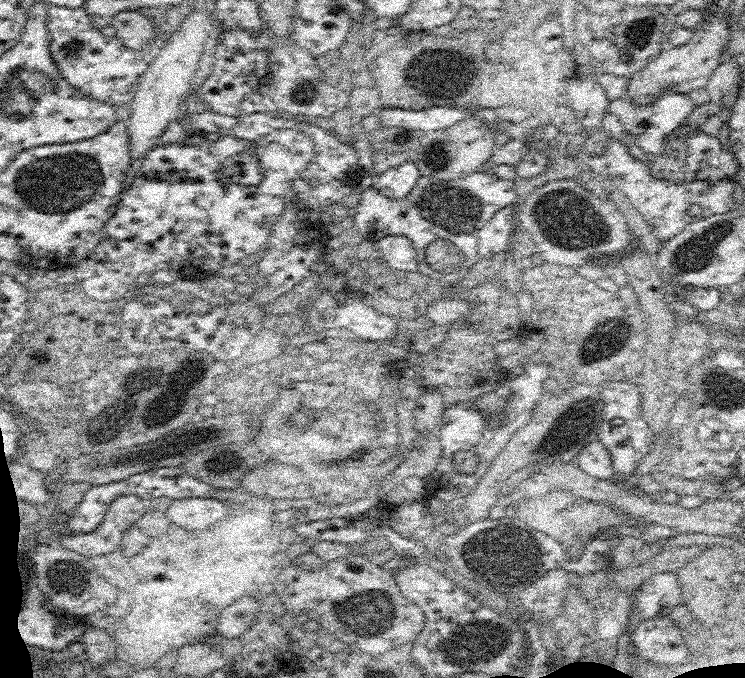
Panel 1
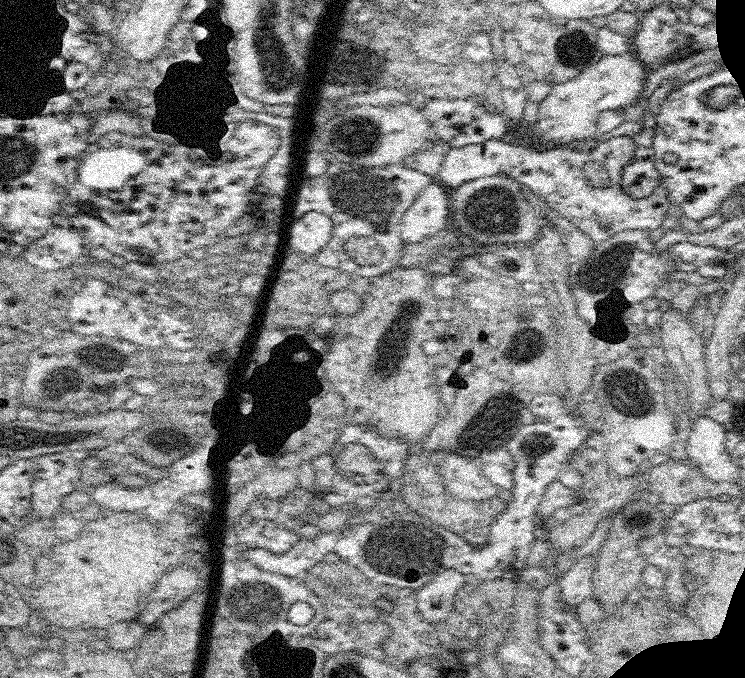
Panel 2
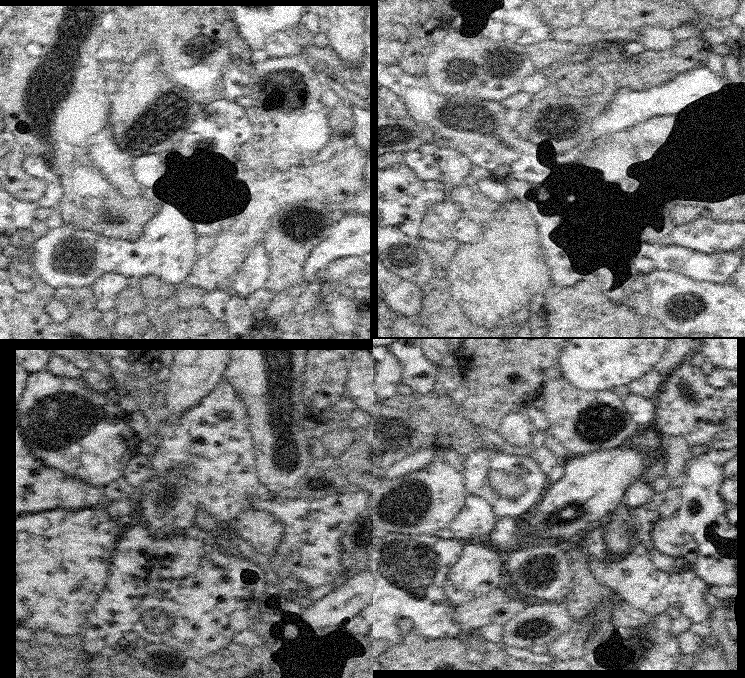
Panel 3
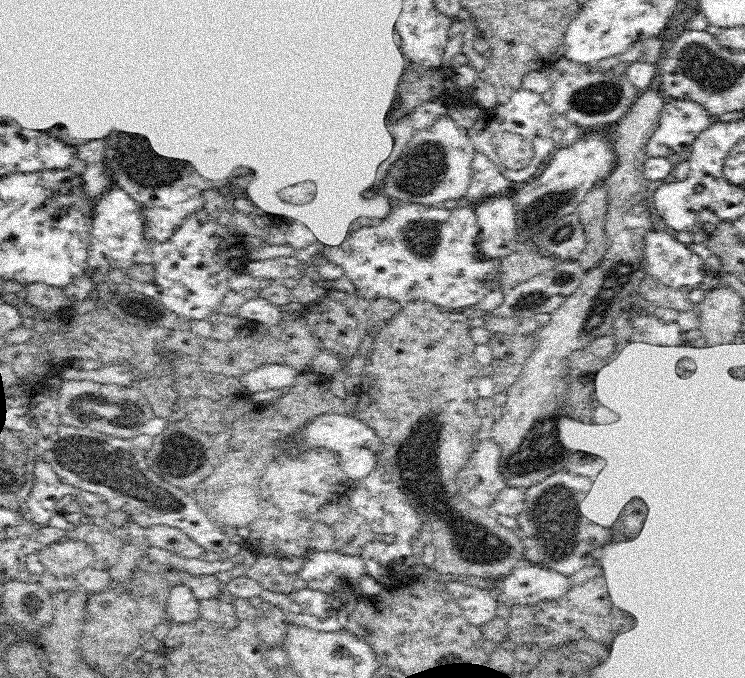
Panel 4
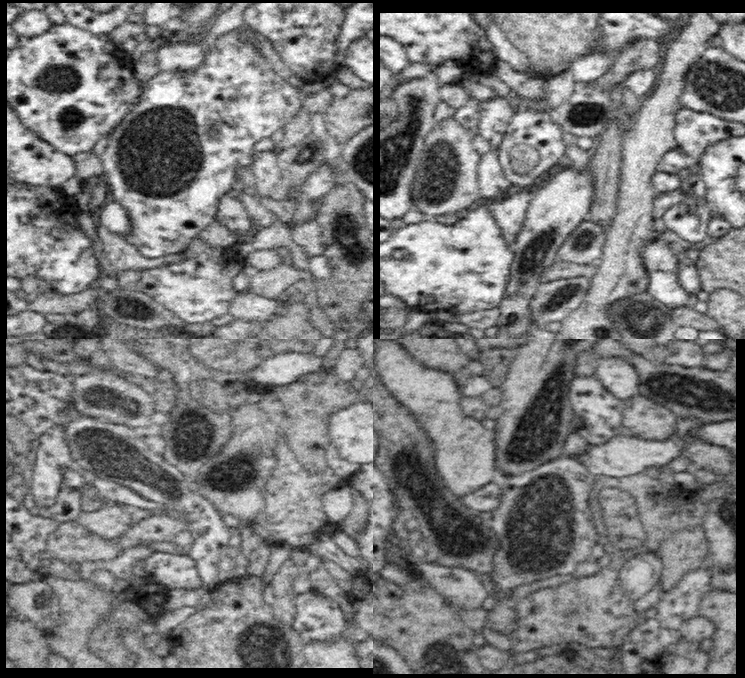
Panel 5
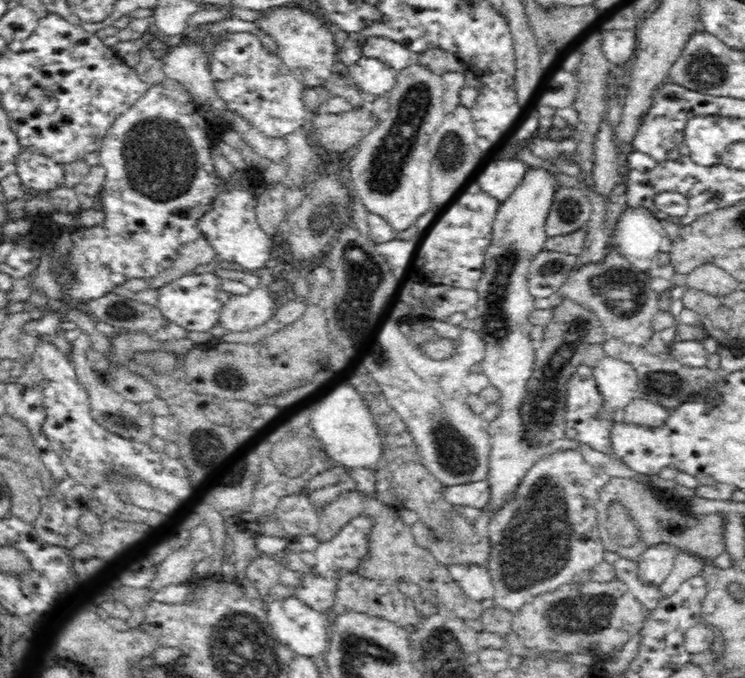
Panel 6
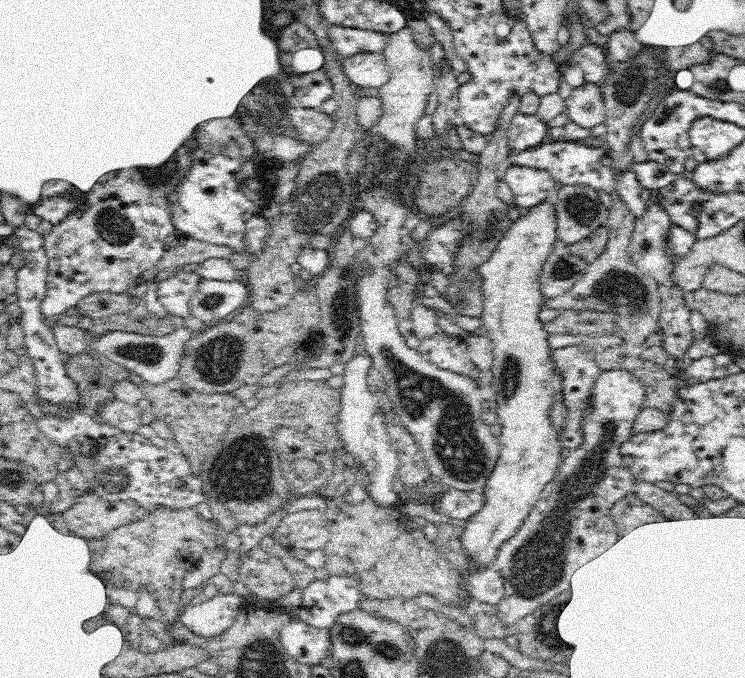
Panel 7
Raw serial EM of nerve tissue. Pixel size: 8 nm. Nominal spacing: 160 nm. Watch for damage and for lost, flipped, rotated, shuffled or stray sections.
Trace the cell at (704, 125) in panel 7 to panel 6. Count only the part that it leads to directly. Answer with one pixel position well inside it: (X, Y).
(707, 136)

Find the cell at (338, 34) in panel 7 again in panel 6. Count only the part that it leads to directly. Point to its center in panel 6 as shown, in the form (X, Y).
(397, 56)

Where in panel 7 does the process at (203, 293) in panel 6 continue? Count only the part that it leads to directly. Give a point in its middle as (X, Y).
(174, 294)

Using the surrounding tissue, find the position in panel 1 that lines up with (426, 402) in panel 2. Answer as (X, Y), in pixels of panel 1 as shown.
(513, 405)

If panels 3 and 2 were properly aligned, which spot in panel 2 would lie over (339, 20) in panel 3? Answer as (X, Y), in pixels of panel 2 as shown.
(675, 317)

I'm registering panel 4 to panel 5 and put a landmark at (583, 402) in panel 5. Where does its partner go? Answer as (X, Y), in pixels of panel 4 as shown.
(593, 407)

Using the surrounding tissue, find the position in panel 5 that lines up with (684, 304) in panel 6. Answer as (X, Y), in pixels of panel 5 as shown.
(702, 325)

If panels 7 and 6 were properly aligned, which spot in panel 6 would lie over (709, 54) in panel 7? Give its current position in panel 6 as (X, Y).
(699, 45)

